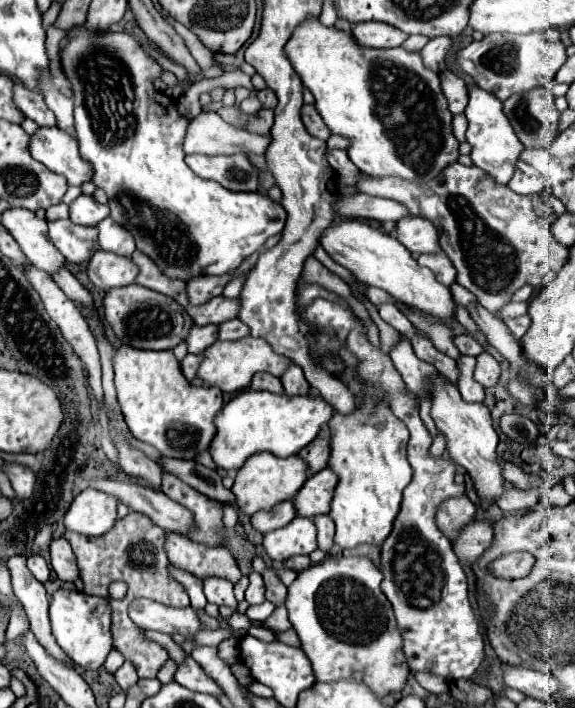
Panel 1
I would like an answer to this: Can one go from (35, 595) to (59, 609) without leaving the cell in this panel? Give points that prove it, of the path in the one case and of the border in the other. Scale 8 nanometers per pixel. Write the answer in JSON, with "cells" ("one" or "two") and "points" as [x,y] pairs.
{"cells":"two","points":[[49,592],[49,620],[52,635],[54,636],[56,643],[62,648],[62,651],[66,654],[66,657],[69,657],[73,661],[74,666]]}

